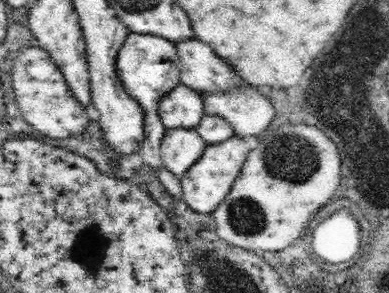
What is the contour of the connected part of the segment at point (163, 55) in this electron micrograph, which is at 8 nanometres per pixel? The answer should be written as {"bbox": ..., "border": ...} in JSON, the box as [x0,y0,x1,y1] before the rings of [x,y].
{"bbox":[116,32,180,171],"border":[[[128,32],[128,35],[120,47],[116,59],[116,70],[123,88],[139,102],[143,108],[143,118],[145,118],[145,137],[141,143],[139,152],[143,161],[157,171],[164,167],[161,160],[161,140],[166,127],[162,124],[158,115],[158,103],[161,97],[169,93],[170,89],[180,85],[180,61],[175,49],[175,44],[166,37],[150,34],[140,34]]]}

